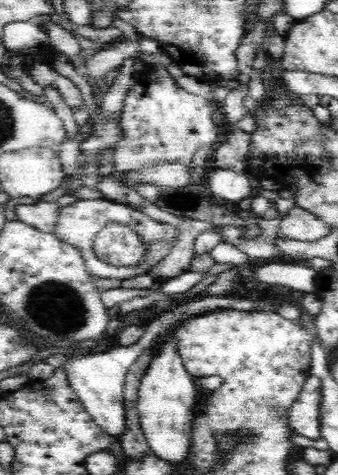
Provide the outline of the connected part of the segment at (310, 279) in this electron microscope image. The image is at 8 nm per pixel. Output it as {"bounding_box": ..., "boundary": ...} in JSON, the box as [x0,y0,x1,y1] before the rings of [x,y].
{"bounding_box":[252,263,317,294],"boundary":[[[273,263],[252,270],[252,278],[269,285],[279,284],[304,294],[313,292],[317,286],[317,272],[304,264]]]}

